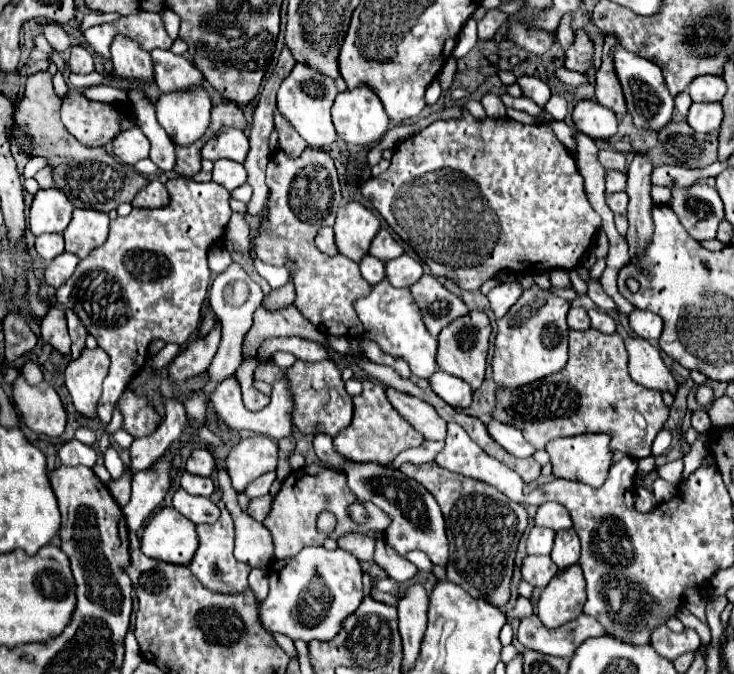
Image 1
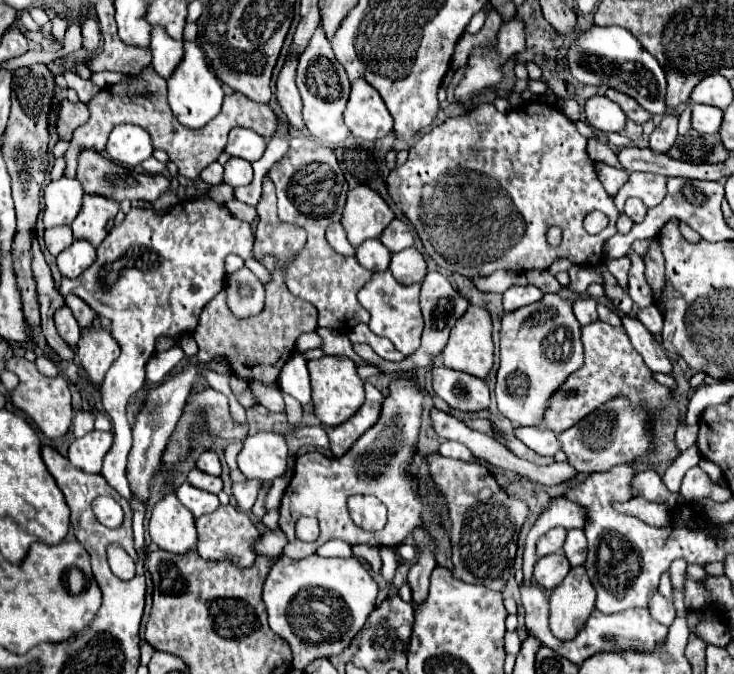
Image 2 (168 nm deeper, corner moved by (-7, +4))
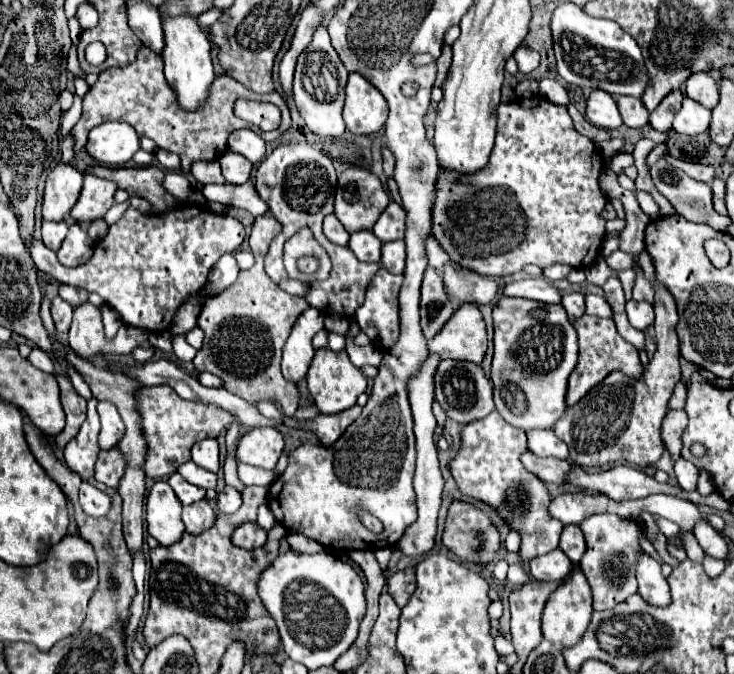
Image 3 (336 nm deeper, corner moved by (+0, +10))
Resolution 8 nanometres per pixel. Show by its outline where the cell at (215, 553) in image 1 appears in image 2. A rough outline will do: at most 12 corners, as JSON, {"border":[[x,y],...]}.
{"border":[[233,505],[199,517],[205,561],[253,567],[259,531]]}

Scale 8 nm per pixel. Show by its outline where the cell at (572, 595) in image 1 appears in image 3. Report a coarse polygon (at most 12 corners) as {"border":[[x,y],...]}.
{"border":[[580,569],[552,593],[544,639],[574,647],[592,615]]}

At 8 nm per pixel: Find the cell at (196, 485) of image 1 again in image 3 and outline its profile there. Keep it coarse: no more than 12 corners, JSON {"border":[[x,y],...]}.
{"border":[[194,461],[178,471],[188,483],[214,489],[216,473],[198,467]]}

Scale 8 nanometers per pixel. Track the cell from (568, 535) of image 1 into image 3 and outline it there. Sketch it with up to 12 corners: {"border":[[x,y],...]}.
{"border":[[564,527],[560,549],[578,563],[586,551],[582,529]]}

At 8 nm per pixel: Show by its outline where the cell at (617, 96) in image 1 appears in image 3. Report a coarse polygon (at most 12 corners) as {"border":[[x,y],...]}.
{"border":[[618,97],[624,125],[642,129],[648,125],[648,109],[638,97]]}

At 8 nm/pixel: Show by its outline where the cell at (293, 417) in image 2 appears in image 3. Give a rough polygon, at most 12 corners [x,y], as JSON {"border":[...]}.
{"border":[[256,217],[256,263],[198,315],[198,371],[250,405],[300,391],[280,373],[306,299],[264,273],[280,223]]}

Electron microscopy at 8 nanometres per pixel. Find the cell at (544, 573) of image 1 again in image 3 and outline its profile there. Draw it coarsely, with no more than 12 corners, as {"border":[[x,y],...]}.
{"border":[[560,549],[530,561],[538,581],[562,581],[572,563]]}

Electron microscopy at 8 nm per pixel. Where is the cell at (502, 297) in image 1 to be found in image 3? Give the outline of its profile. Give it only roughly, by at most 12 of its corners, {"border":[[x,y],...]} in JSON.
{"border":[[544,277],[504,285],[504,295],[560,303],[558,289]]}

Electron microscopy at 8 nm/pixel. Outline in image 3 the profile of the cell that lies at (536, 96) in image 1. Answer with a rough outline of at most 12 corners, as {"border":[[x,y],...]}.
{"border":[[518,47],[514,59],[520,73],[532,73],[540,55],[528,47]]}

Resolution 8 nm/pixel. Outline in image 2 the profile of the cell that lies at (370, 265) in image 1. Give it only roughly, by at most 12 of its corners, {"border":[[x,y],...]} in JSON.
{"border":[[379,239],[357,247],[359,263],[377,273],[389,269],[391,253]]}

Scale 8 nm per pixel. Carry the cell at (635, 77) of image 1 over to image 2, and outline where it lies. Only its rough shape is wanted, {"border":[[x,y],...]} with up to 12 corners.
{"border":[[623,27],[569,47],[571,75],[665,115],[661,65]]}

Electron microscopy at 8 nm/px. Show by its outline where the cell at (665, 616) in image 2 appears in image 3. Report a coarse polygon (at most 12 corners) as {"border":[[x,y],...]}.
{"border":[[640,553],[638,593],[656,607],[671,603],[660,563]]}

